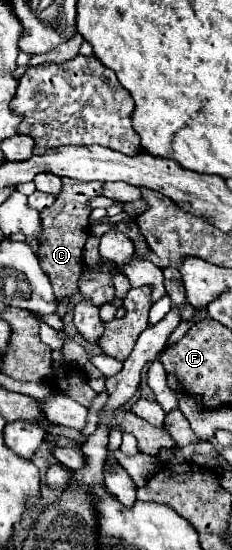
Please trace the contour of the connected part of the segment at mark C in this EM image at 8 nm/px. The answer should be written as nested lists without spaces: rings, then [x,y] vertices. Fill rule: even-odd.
[[[62,179],[62,193],[58,195],[58,199],[54,201],[52,207],[48,207],[46,211],[40,213],[42,219],[42,239],[44,243],[38,245],[38,259],[40,259],[40,267],[42,271],[46,271],[52,287],[54,287],[54,297],[58,299],[58,303],[72,299],[78,293],[78,277],[82,273],[82,249],[84,243],[88,239],[88,215],[90,209],[86,207],[86,203],[96,197],[102,195],[102,183],[100,181],[76,181],[76,179]]]

